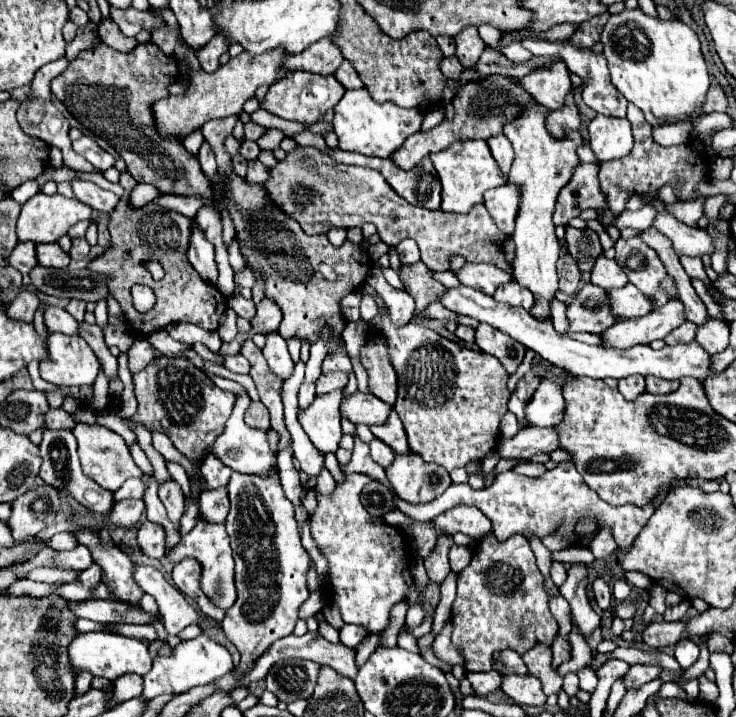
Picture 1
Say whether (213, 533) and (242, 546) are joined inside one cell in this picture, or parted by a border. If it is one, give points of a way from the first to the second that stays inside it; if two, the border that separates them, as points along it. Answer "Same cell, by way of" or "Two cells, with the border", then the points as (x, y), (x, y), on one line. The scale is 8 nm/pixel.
Two cells, with the border (224, 524), (230, 537), (230, 546), (234, 559), (234, 582), (237, 592), (235, 604), (229, 610), (226, 610)

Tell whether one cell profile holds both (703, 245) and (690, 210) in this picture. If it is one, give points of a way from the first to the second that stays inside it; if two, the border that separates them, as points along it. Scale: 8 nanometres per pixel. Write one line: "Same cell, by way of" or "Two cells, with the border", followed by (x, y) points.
Two cells, with the border (664, 204), (664, 210), (669, 215), (673, 215), (673, 217), (691, 227), (699, 228)

